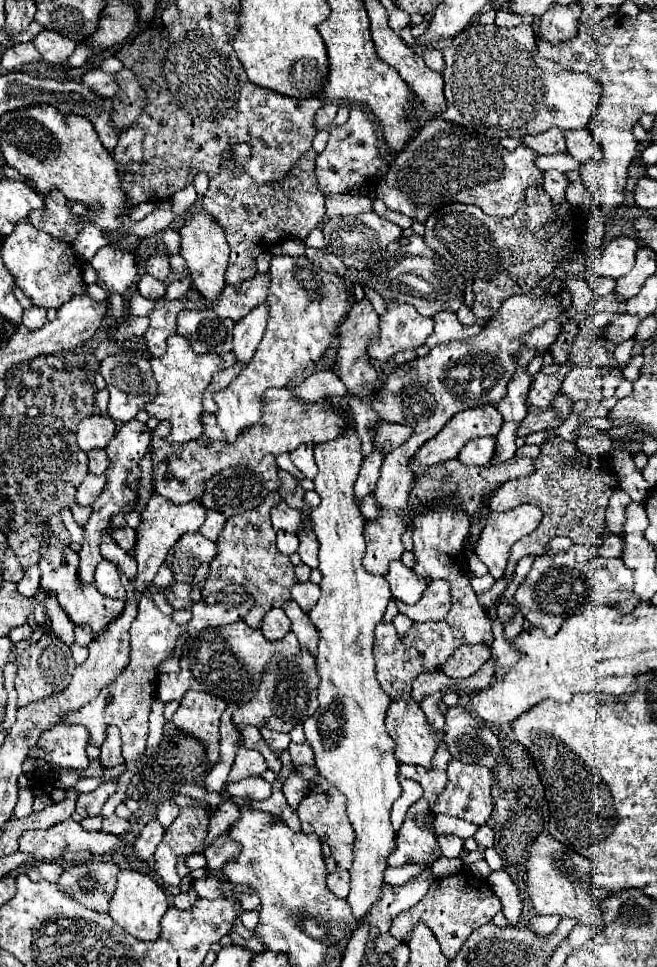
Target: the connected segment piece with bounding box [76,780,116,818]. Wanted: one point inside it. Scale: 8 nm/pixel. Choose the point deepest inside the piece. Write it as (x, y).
(90, 804)

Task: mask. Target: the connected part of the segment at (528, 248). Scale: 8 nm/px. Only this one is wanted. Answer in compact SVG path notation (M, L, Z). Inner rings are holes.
M530 188L524 206L510 218L486 216L478 206L470 204L448 204L432 212L426 220L424 242L460 270L464 280L472 286L474 304L472 310L478 318L488 320L500 308L500 304L514 294L528 294L538 286L540 280L554 274L556 260L564 258L564 244L568 238L576 238L578 224L574 210L568 202L554 206L550 196L542 188ZM548 220L562 224L562 232L548 242L536 240L536 230Z

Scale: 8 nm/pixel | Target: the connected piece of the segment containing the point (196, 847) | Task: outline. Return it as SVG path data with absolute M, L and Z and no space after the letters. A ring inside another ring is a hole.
M182 808L180 816L174 820L174 824L164 834L160 846L156 848L156 870L160 878L170 886L180 886L176 858L200 852L206 838L210 814L210 810L202 808Z

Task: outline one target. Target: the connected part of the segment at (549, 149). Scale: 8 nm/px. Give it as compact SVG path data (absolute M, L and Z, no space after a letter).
M550 128L548 132L542 132L538 136L526 136L522 142L526 148L532 148L538 154L556 154L566 152L566 140L564 132L560 128Z

